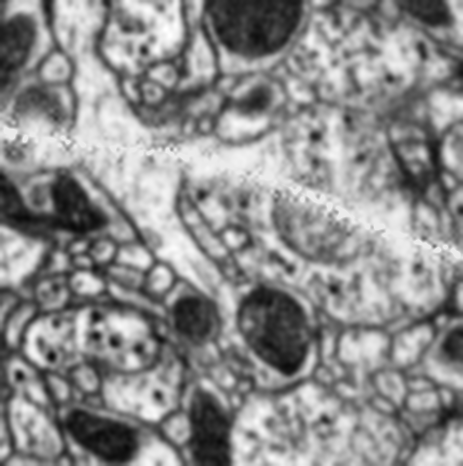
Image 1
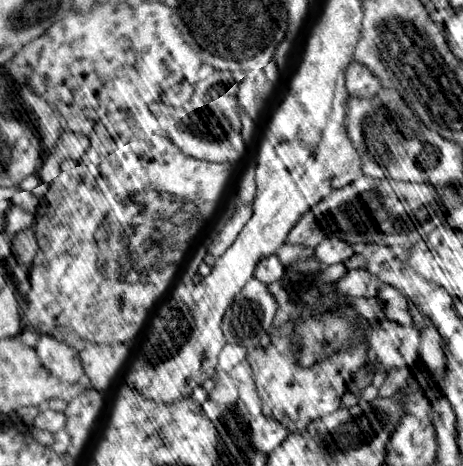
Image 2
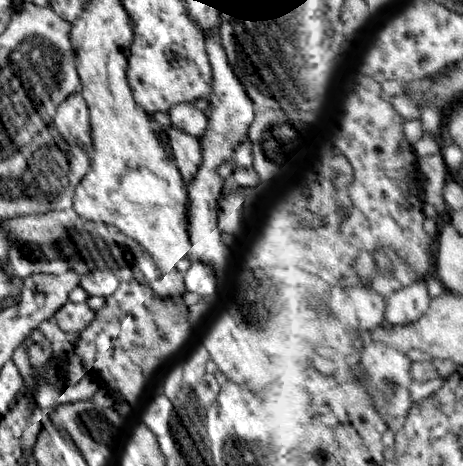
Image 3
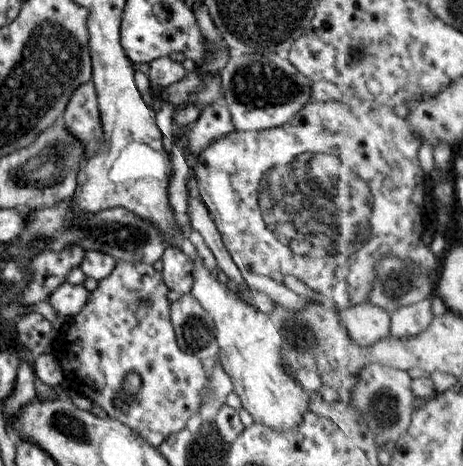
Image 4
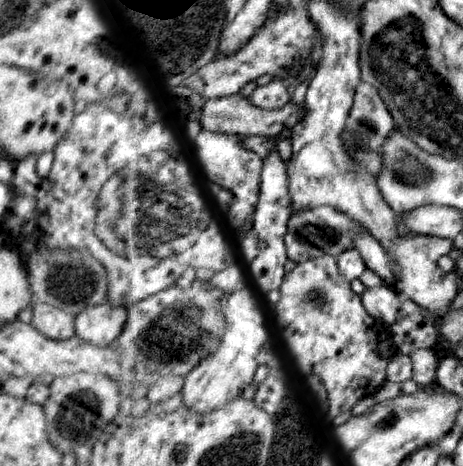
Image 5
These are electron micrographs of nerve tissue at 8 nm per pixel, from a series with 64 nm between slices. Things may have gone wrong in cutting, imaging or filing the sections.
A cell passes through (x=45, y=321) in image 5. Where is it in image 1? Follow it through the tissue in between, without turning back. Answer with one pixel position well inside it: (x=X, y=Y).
(x=409, y=346)

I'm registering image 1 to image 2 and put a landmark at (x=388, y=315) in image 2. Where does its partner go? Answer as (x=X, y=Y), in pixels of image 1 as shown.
(x=54, y=313)

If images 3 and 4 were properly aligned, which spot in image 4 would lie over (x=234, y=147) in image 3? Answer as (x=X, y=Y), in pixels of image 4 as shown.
(x=205, y=93)

